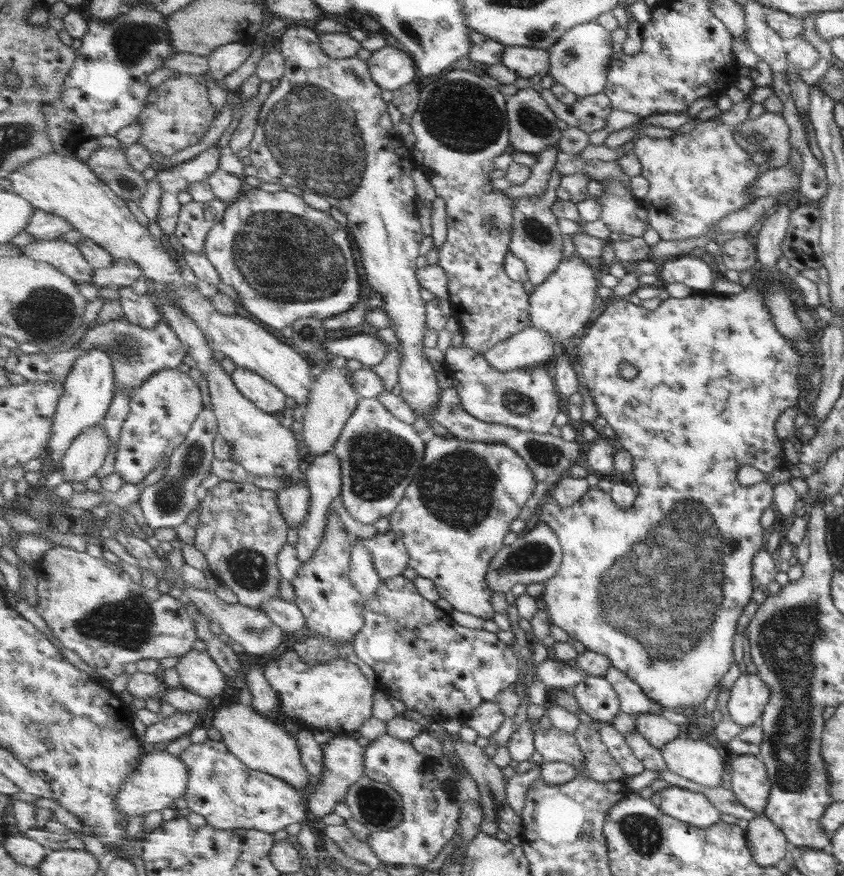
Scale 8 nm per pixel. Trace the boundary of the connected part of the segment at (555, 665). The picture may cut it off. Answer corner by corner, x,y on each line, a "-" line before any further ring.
546,660
538,668
538,675
550,687
572,690
588,678
588,673
576,664
574,668
561,660

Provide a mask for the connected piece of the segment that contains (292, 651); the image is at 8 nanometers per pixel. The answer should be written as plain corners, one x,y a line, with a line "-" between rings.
294,647
289,648
278,658
272,658
265,666
265,674
270,684
280,693
281,712
290,719
303,722
308,729
323,728
341,736
352,736
367,720
375,716
375,694
379,685
374,685
362,668
350,660
333,660
325,664
310,666
306,664

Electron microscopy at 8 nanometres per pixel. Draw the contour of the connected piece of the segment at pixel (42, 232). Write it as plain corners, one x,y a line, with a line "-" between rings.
37,210
25,231
38,241
46,241
61,238
63,234
74,229
75,226
63,216
58,216
55,212

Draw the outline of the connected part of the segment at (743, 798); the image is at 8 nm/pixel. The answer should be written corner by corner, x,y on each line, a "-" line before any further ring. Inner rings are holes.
738,755
731,761
731,767
731,791
736,800
754,813
763,815
771,787
764,761
754,755

